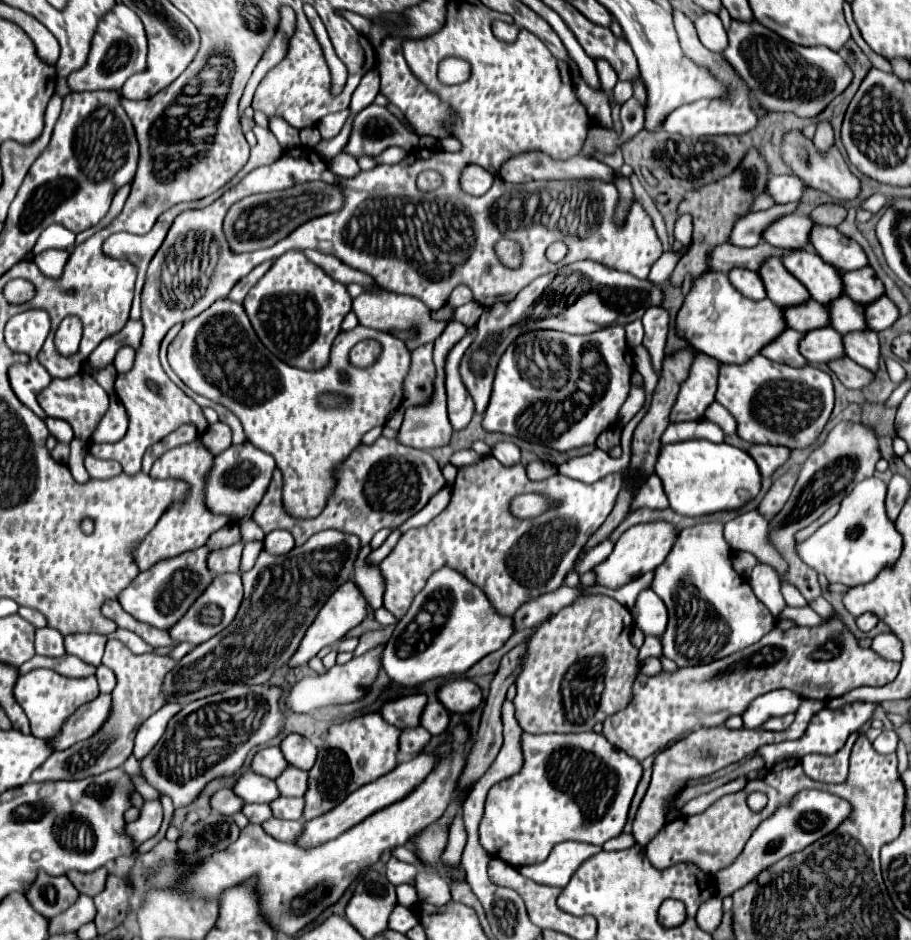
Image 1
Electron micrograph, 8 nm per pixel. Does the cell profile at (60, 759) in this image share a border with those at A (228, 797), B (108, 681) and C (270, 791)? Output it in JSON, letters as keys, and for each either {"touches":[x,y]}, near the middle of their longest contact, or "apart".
{"A":"apart","B":{"touches":[113,674]},"C":"apart"}

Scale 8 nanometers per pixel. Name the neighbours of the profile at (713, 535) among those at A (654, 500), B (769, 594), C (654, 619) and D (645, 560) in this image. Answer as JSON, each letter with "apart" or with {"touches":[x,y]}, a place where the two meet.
{"A":"apart","B":{"touches":[760,599]},"C":{"touches":[664,605]},"D":{"touches":[668,552]}}

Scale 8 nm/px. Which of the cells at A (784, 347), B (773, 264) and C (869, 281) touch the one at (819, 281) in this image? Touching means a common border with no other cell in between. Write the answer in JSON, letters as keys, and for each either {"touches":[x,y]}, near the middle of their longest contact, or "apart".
{"A":"apart","B":{"touches":[795,278]},"C":{"touches":[841,282]}}

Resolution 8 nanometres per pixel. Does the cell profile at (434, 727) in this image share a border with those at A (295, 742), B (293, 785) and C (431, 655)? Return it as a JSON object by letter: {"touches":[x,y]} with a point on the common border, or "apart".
{"A":"apart","B":"apart","C":"apart"}

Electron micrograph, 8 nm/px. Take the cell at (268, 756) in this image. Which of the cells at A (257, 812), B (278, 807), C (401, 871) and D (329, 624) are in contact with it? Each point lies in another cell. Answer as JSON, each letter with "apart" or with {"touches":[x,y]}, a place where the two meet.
{"A":"apart","B":"apart","C":"apart","D":"apart"}

